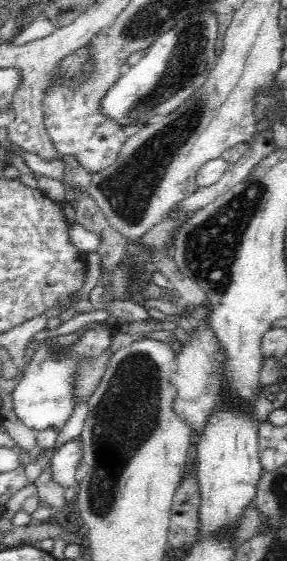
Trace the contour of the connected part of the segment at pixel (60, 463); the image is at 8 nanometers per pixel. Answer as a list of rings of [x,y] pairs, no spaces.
[[[81,436],[72,437],[62,447],[58,448],[52,457],[50,466],[53,480],[62,487],[76,485],[75,471],[83,463],[84,443]]]

